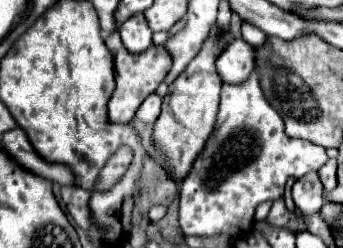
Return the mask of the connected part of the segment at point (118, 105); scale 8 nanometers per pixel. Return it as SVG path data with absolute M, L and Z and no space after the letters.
M114 32L106 38L106 46L114 56L114 70L116 70L116 90L108 102L108 114L110 114L112 122L124 124L124 122L130 122L134 118L136 108L142 104L144 96L152 94L162 84L168 70L172 68L172 56L164 50L164 46L154 46L154 44L140 54L130 54L124 48L118 32Z

